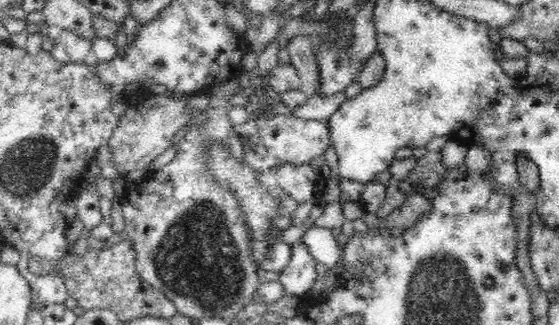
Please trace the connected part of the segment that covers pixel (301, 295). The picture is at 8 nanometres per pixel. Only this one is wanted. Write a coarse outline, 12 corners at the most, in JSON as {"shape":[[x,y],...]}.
{"shape":[[300,240],[279,281],[301,301],[318,278],[316,260]]}

